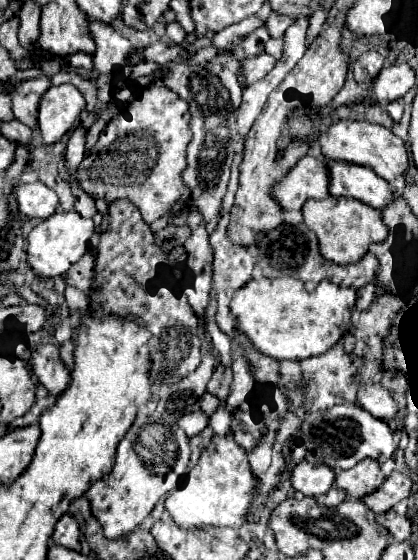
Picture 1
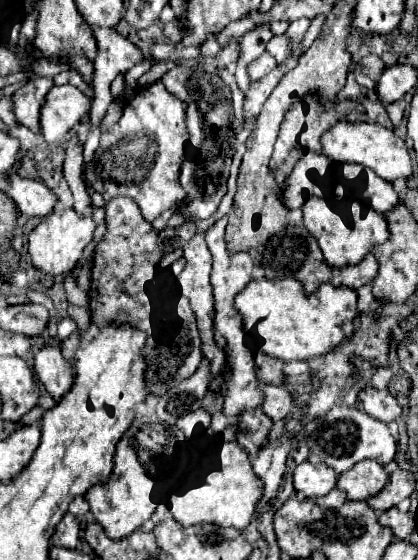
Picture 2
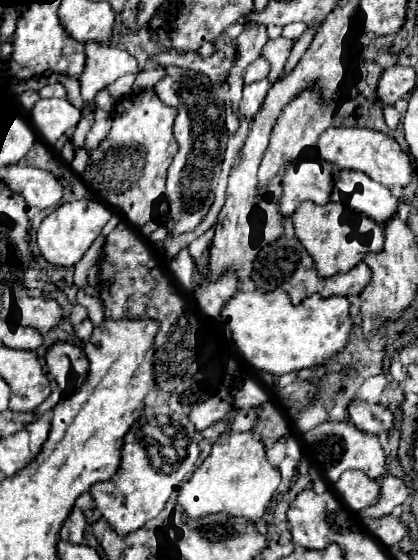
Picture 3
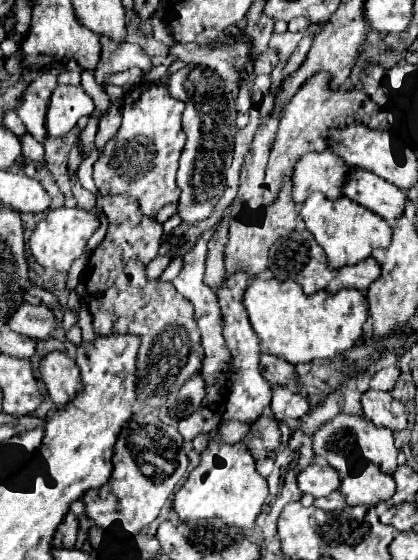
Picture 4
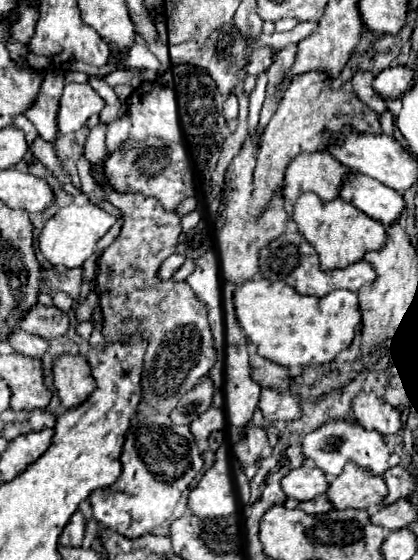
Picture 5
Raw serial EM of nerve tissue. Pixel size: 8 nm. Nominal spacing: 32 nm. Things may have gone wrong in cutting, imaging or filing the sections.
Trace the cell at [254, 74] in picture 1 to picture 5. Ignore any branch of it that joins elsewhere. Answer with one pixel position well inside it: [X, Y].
[261, 60]

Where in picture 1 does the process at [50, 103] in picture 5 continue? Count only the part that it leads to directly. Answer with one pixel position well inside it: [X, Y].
[25, 95]

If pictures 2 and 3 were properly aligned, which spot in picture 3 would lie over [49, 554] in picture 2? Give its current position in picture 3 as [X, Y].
[55, 549]

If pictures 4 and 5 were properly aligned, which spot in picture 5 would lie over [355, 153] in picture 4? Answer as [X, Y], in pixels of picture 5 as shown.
[346, 154]

